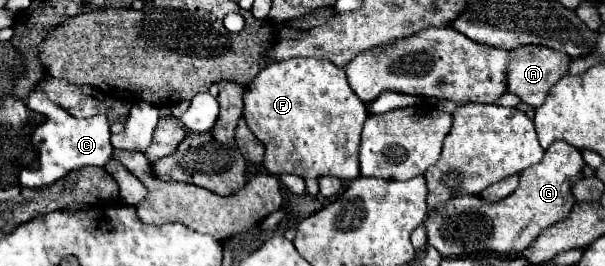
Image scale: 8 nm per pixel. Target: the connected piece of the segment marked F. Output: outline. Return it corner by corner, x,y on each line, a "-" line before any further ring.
290,58
268,64
244,92
244,118
266,148
262,166
274,176
358,178
358,148
366,116
366,104
350,88
344,68
322,58

